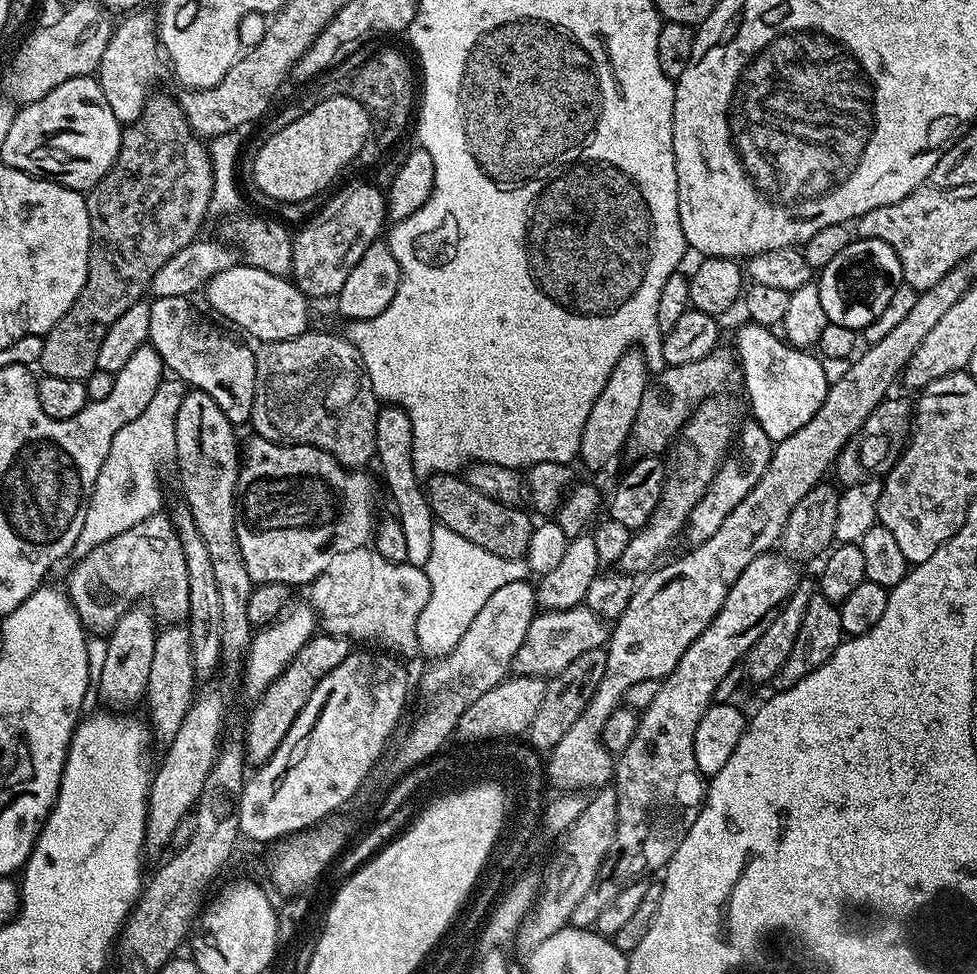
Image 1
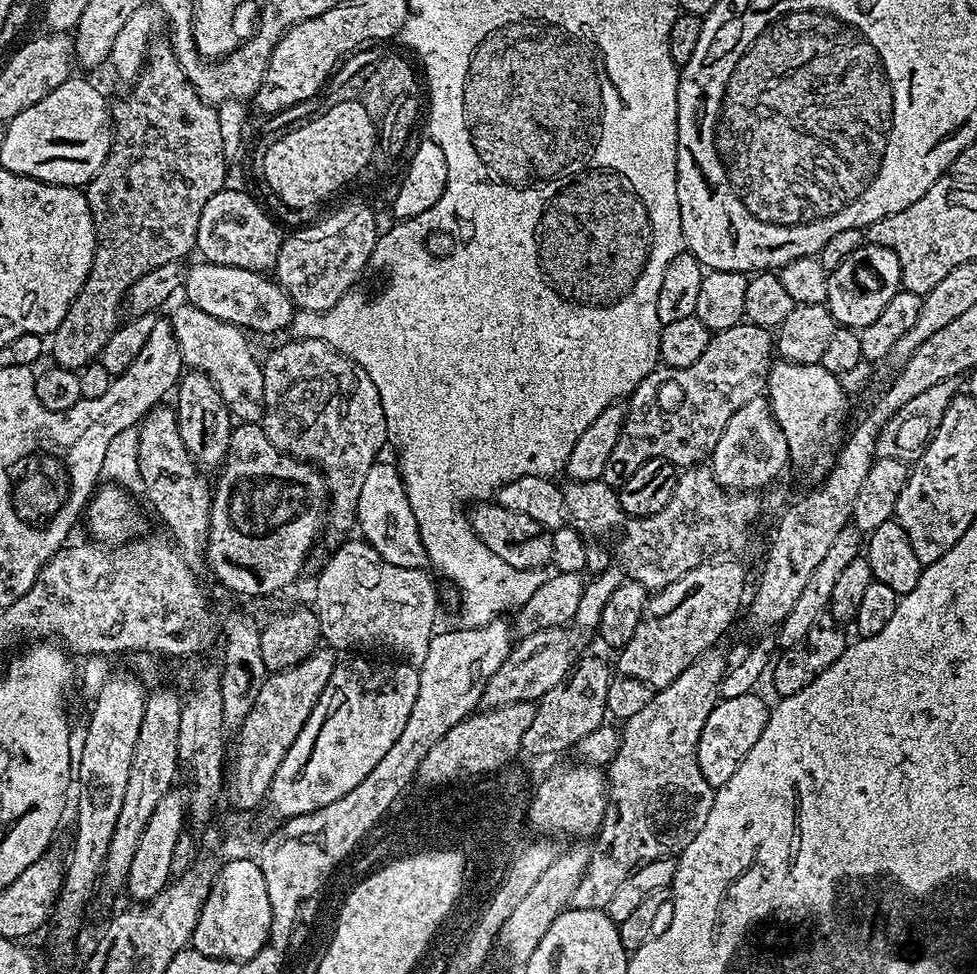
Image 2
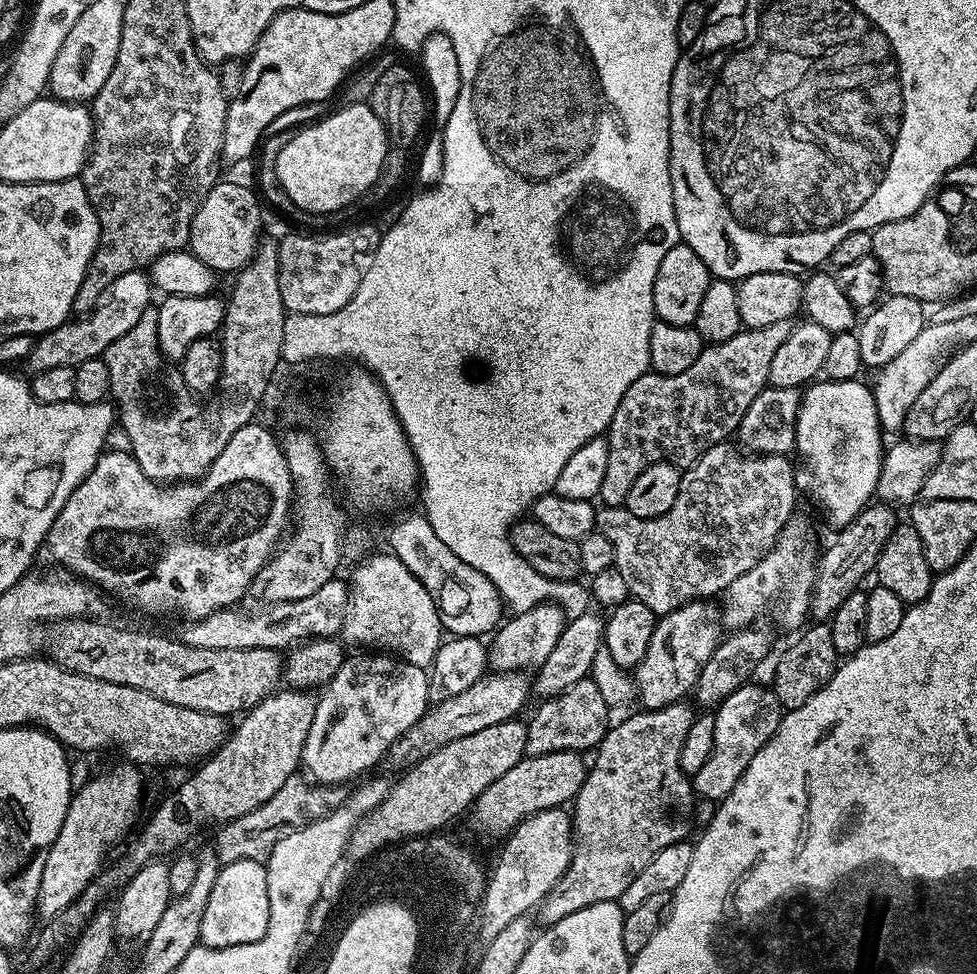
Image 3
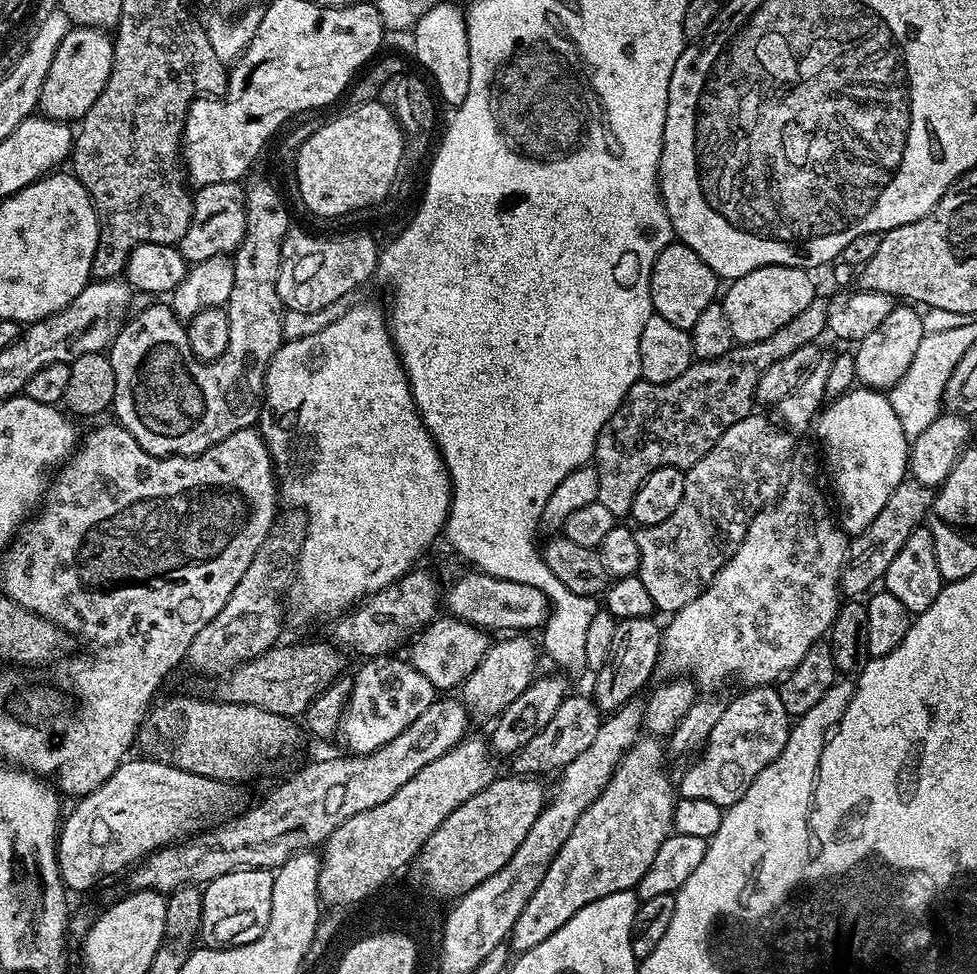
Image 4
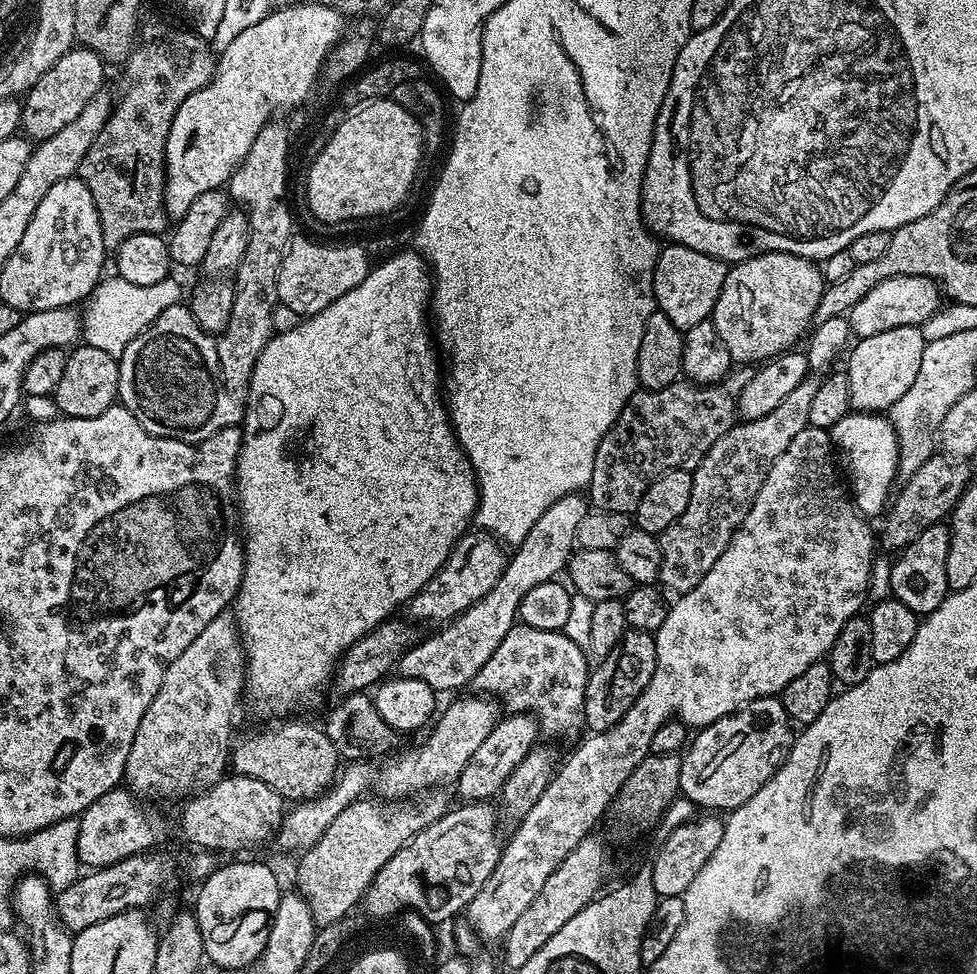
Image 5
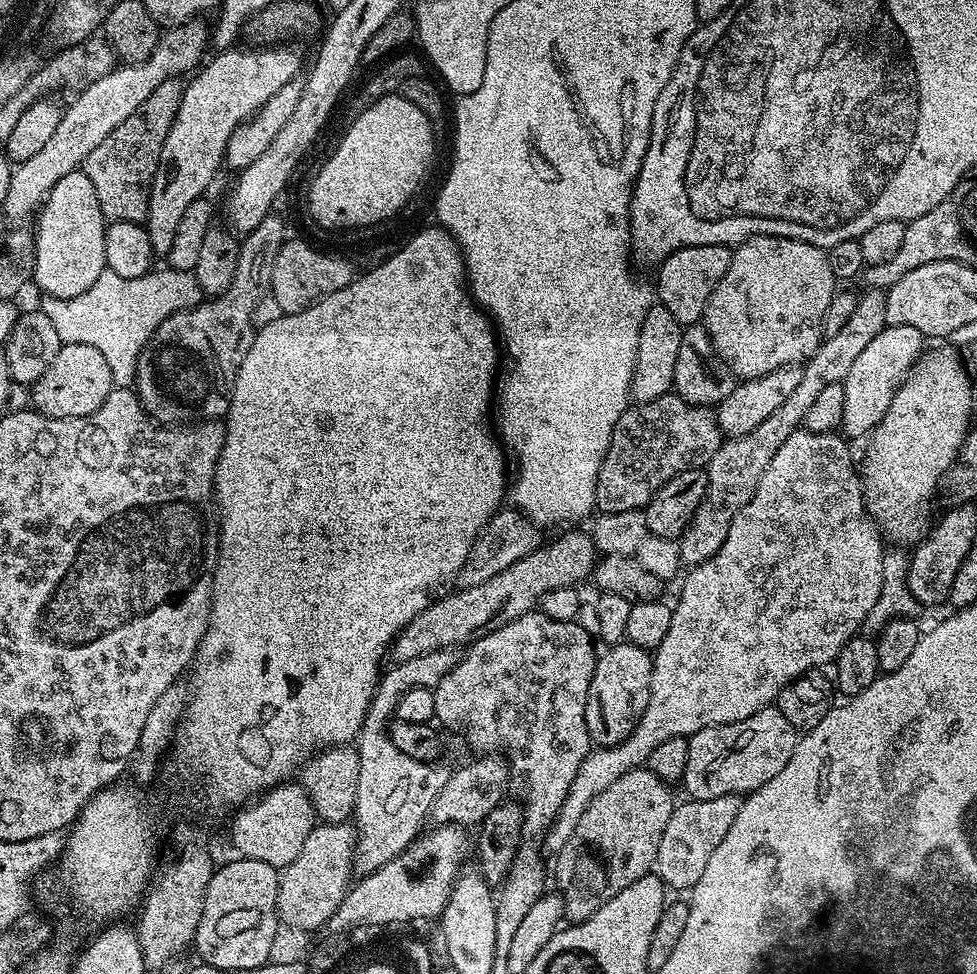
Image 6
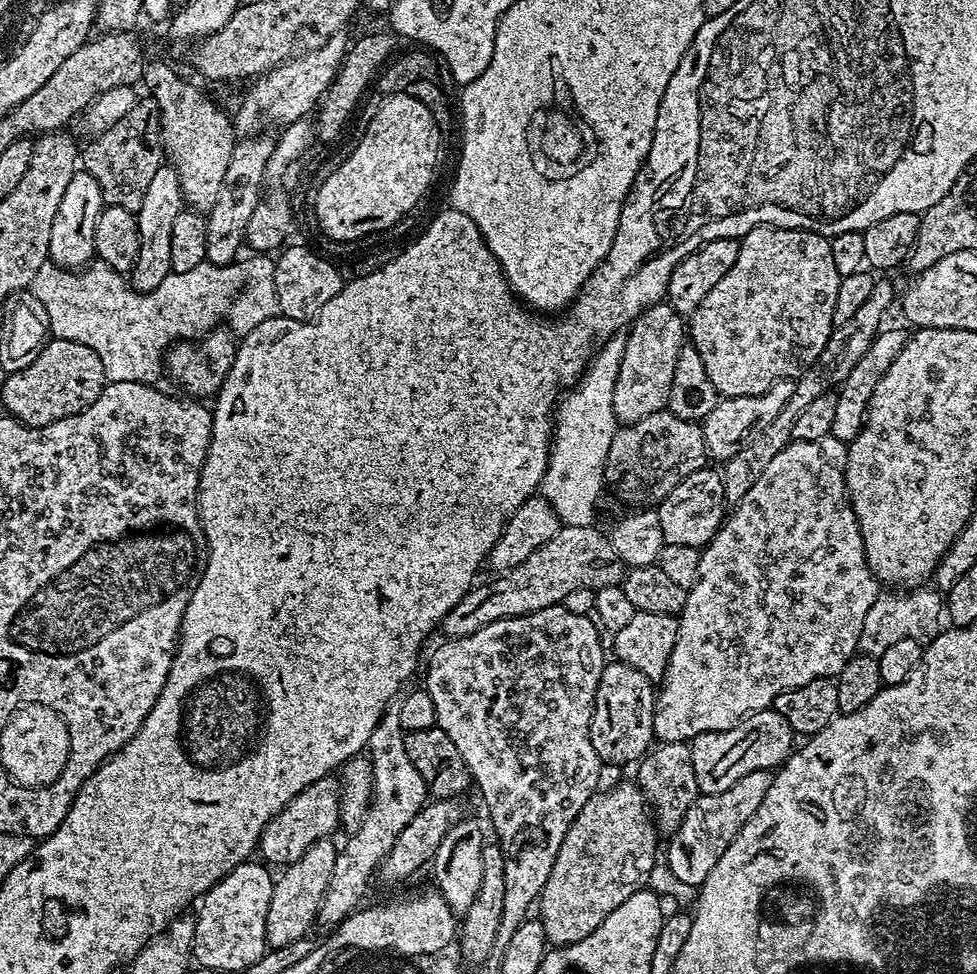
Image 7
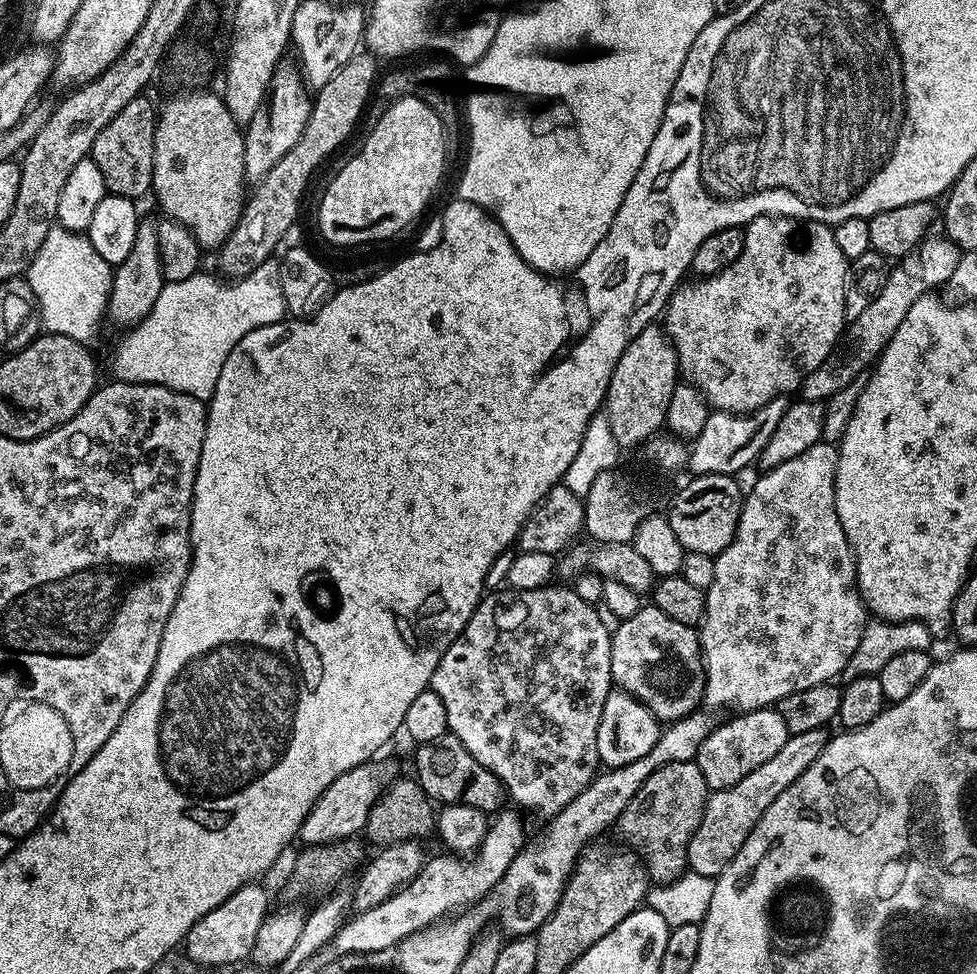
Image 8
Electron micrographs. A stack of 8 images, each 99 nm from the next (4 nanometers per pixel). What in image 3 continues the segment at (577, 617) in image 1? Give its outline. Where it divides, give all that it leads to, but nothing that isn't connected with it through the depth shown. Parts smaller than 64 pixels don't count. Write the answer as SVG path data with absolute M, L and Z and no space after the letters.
M493 671L486 674L470 690L462 690L462 694L454 694L450 698L433 703L423 718L414 722L410 730L392 746L390 760L396 764L411 765L423 756L434 754L451 740L462 738L466 734L478 734L478 730L486 730L486 726L498 726L498 722L519 717L524 703L530 697L530 680L523 671Z

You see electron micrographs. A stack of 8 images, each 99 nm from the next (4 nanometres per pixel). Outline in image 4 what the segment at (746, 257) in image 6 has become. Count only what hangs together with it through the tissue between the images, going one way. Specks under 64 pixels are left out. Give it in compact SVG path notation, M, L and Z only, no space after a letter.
M767 264L758 270L750 270L742 278L731 281L722 296L726 322L736 344L753 344L770 338L770 334L782 330L790 318L802 314L810 302L817 299L813 273L807 268Z

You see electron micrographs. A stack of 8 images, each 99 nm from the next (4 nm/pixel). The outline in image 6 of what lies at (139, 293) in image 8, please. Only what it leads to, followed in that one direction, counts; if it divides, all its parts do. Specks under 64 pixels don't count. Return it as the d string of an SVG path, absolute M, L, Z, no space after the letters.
M288 46L240 47L217 51L216 57L212 61L209 59L191 77L193 80L184 84L176 121L170 126L170 134L166 134L160 165L150 190L146 227L150 246L157 257L166 258L170 254L174 233L178 231L178 222L186 206L207 193L204 191L211 186L216 171L222 168L230 134L234 134L239 124L245 124L267 100L274 98L282 86L301 75L300 56L294 49L284 48Z

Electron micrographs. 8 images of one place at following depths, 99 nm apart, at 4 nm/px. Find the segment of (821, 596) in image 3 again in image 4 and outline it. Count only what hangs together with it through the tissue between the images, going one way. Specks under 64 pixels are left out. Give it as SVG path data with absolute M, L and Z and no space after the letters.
M915 482L900 484L898 490L890 494L886 506L882 506L882 514L878 514L878 518L874 518L874 522L870 522L870 526L866 526L862 534L851 537L842 577L842 592L845 597L863 597L883 581L890 562L894 562L898 550L906 546L906 538L910 538L910 534L914 534L914 530L925 523L932 506L933 495L933 489L926 488L923 484Z

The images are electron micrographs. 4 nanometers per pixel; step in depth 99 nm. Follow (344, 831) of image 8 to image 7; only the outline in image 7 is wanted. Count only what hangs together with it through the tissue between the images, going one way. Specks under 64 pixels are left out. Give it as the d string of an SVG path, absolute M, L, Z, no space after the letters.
M324 776L318 782L306 786L306 790L302 790L302 794L295 796L295 798L264 827L264 832L260 836L260 843L258 845L259 855L264 855L265 858L263 857L263 859L267 861L269 865L280 864L279 866L287 866L301 860L306 854L306 850L310 850L310 846L314 846L319 840L329 839L329 837L333 835L331 832L334 830L337 831L337 829L341 827L340 790L341 785L337 783L332 776Z

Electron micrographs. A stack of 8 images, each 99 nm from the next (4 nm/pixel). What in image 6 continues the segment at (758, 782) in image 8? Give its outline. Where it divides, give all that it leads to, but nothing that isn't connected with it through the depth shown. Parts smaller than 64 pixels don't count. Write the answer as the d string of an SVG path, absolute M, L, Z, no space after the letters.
M739 795L705 800L688 798L685 801L685 804L680 802L675 805L658 845L654 872L668 890L691 890L698 882L698 878L702 878L706 862L710 862L710 854L718 850L722 838L726 838L730 826L734 826L734 818L738 818L738 810L742 803Z

